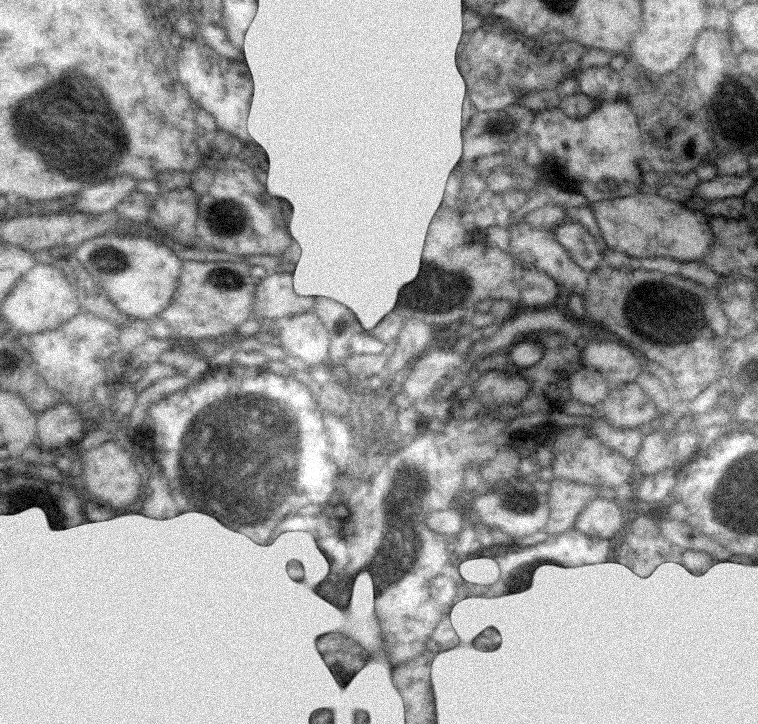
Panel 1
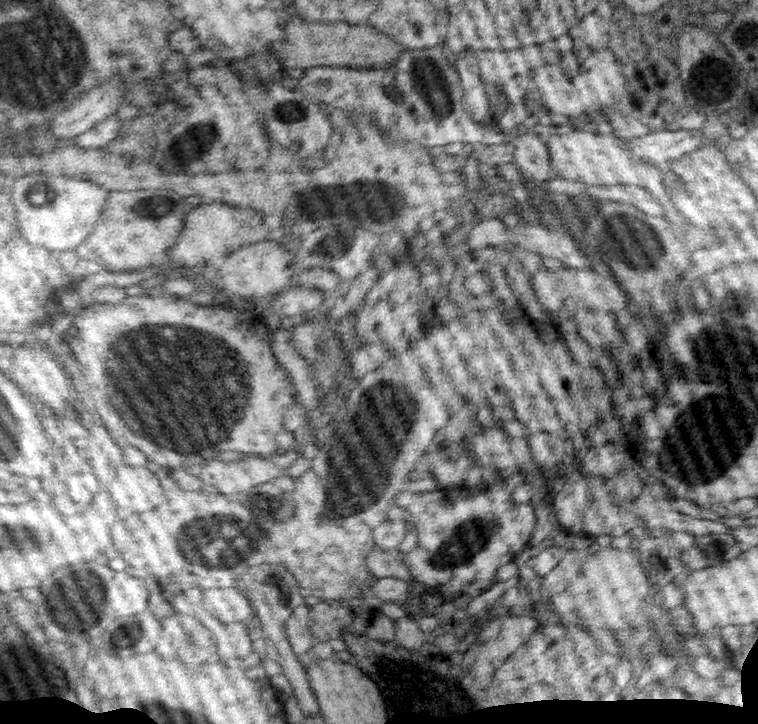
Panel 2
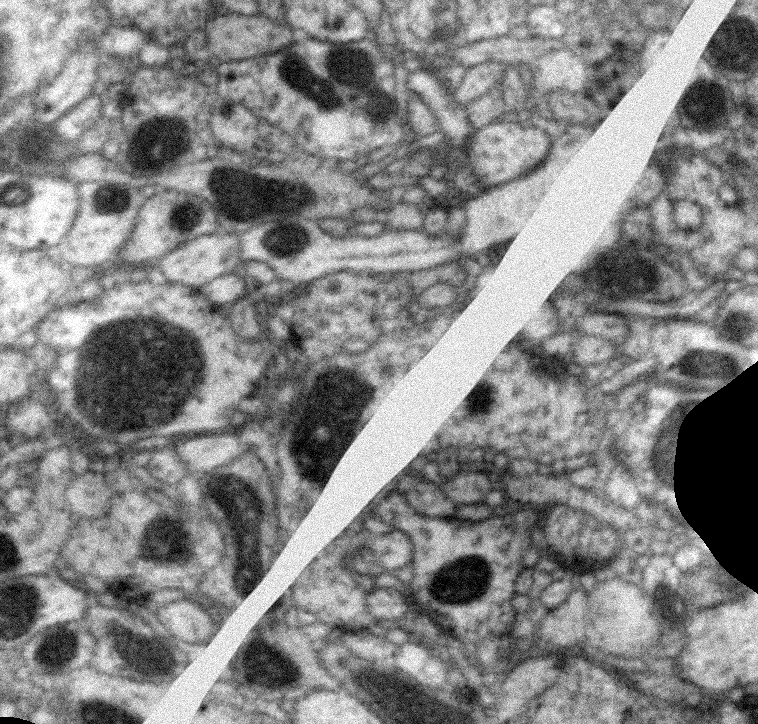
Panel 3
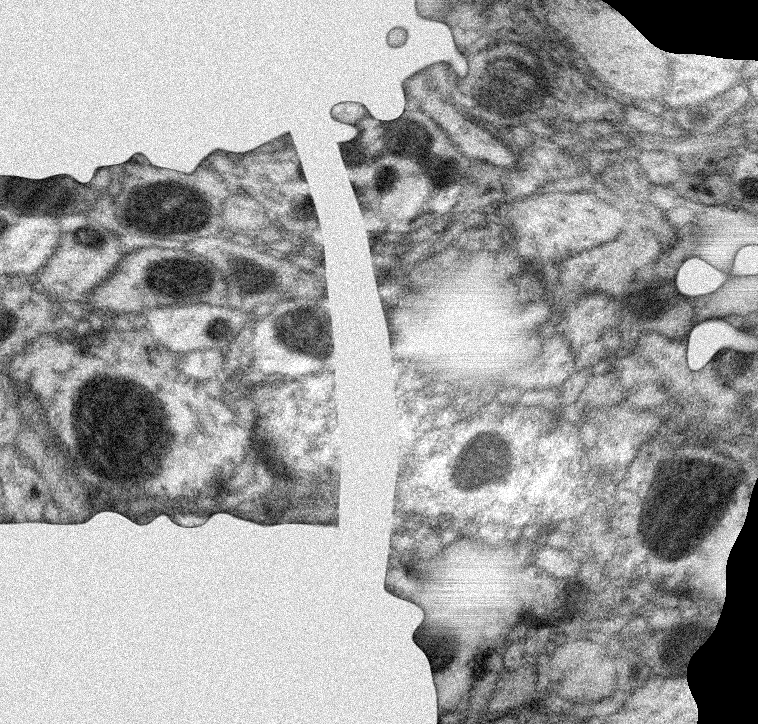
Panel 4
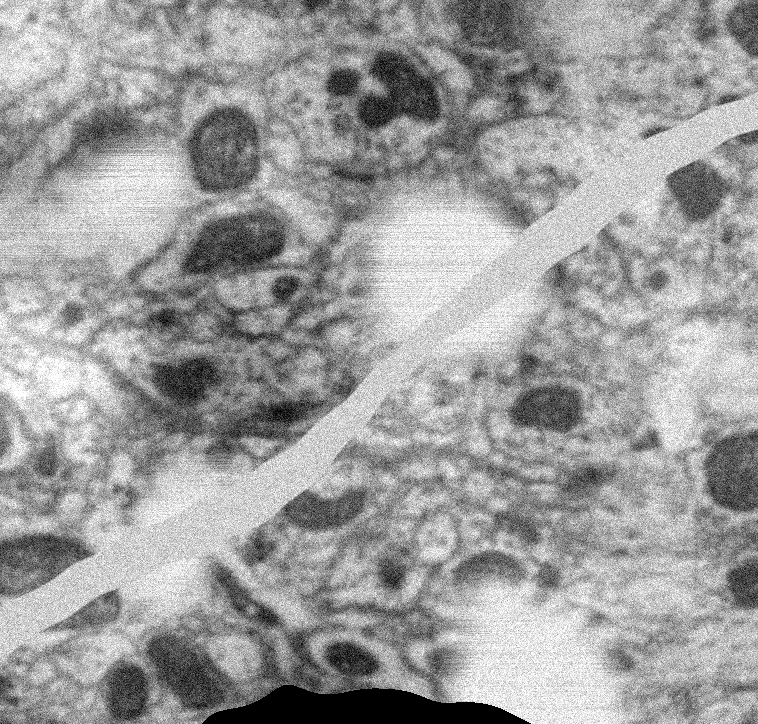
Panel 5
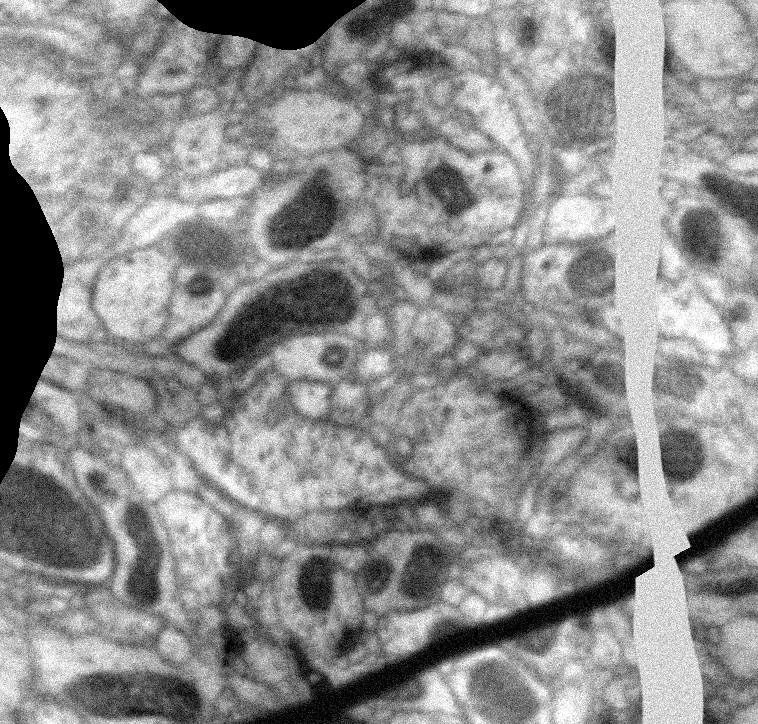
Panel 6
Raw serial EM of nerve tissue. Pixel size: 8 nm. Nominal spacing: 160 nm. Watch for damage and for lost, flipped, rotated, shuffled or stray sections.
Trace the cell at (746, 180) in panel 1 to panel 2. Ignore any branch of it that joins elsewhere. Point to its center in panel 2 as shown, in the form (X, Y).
(659, 147)

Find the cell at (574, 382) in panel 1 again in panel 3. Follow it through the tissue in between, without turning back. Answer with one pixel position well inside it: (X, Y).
(537, 321)

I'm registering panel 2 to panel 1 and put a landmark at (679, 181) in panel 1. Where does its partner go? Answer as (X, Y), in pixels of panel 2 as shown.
(653, 127)

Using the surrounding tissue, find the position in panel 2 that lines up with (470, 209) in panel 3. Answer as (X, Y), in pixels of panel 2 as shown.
(520, 199)

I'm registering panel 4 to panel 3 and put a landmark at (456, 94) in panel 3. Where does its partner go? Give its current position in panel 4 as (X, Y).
(531, 161)

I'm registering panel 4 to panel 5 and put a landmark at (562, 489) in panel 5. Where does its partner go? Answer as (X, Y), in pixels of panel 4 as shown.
(505, 548)

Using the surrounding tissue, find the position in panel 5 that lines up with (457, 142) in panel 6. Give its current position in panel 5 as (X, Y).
(360, 54)

